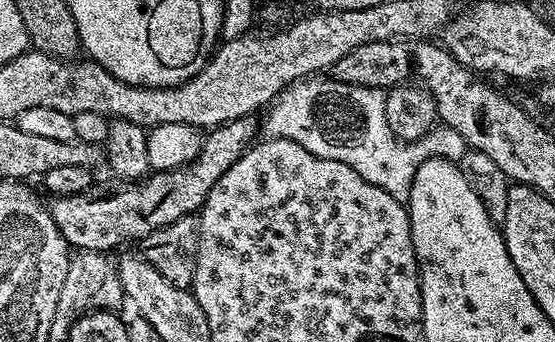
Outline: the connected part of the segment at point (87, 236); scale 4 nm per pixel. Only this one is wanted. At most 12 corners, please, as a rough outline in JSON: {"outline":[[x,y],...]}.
{"outline":[[240,117],[204,134],[182,169],[53,197],[74,250],[105,253],[200,214],[254,144]]}

